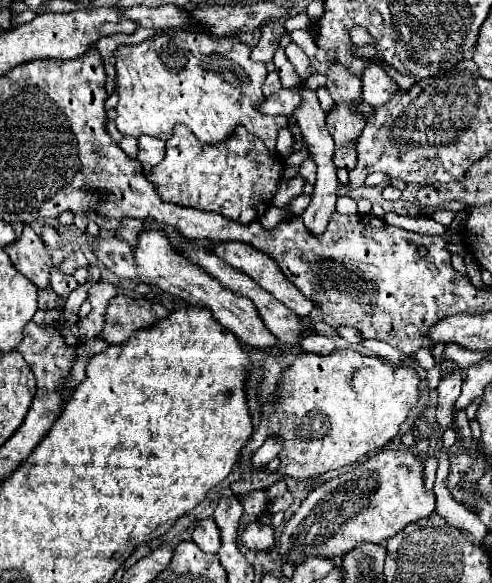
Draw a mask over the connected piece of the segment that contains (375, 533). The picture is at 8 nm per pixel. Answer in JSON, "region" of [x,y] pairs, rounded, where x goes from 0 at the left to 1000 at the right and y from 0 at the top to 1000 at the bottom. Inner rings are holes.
{"region":[[[780,770],[748,784],[720,804],[683,815],[626,846],[614,870],[606,870],[577,904],[569,921],[573,935],[565,938],[569,955],[606,969],[614,959],[638,952],[691,959],[740,928],[785,931],[829,897],[882,877],[886,849],[866,839],[862,825],[862,787],[833,770]]]}

